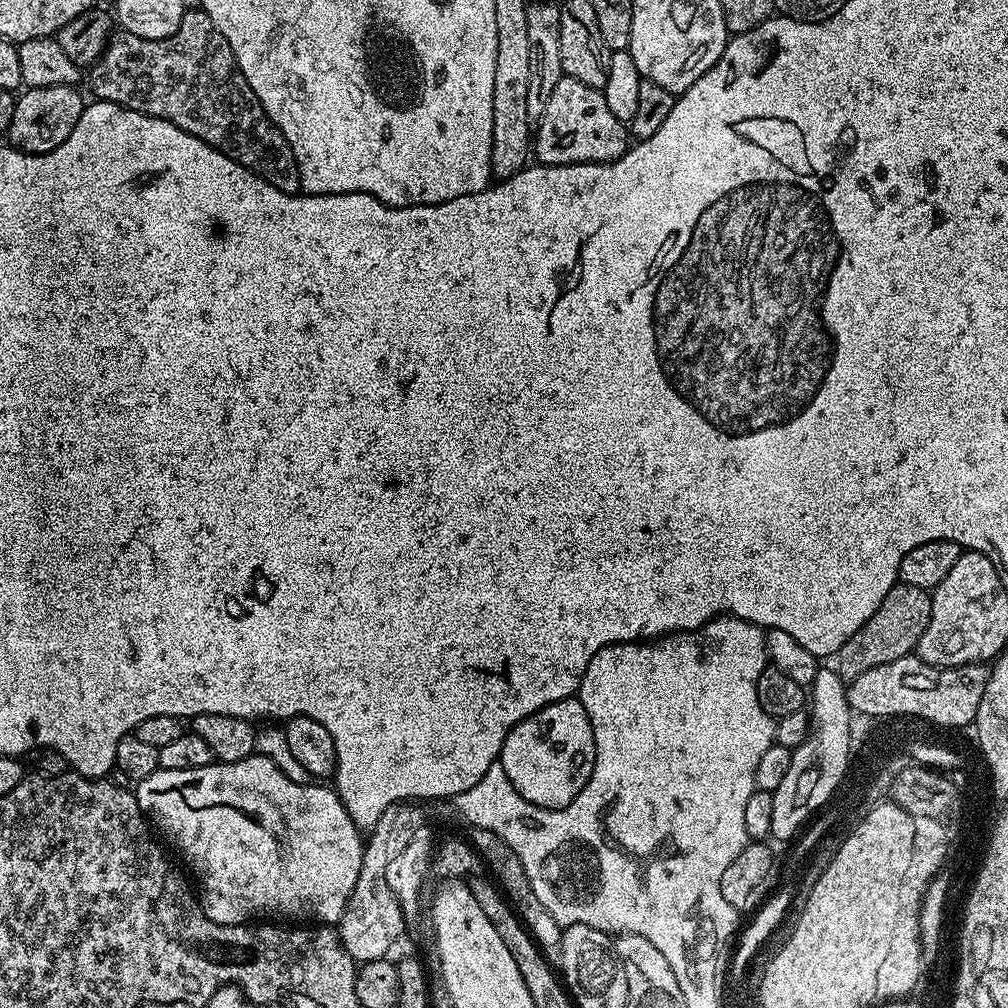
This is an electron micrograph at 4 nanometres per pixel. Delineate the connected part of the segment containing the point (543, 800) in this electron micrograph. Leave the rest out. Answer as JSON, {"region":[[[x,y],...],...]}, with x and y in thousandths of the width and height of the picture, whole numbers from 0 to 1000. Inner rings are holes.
{"region":[[[573,692],[544,698],[504,725],[495,758],[510,784],[536,802],[561,802],[581,781],[589,764],[591,741],[585,712]]]}

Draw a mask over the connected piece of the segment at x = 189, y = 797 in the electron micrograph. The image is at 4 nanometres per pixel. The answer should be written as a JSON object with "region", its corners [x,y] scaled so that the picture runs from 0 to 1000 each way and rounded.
{"region":[[[251,748],[240,752],[240,756],[228,756],[227,758],[211,756],[204,760],[196,760],[192,764],[165,764],[158,761],[153,768],[149,768],[144,774],[138,775],[134,779],[133,785],[139,805],[154,820],[156,817],[171,832],[172,839],[183,848],[183,853],[187,856],[188,861],[186,861],[186,864],[188,869],[188,864],[190,864],[191,870],[189,869],[189,872],[192,877],[192,872],[194,872],[195,878],[193,877],[193,880],[196,882],[198,902],[202,904],[204,911],[208,911],[217,917],[242,919],[253,914],[255,912],[255,910],[253,911],[254,908],[258,908],[258,911],[269,911],[274,915],[306,915],[309,914],[306,912],[311,909],[313,912],[311,914],[316,915],[318,918],[333,919],[336,918],[337,912],[340,911],[341,905],[345,902],[345,892],[348,891],[352,875],[355,874],[363,833],[358,822],[351,819],[347,808],[343,808],[343,800],[339,800],[337,791],[328,781],[320,782],[317,778],[320,777],[309,776],[297,779],[296,776],[290,776],[288,772],[284,772],[284,768],[268,752]]]}

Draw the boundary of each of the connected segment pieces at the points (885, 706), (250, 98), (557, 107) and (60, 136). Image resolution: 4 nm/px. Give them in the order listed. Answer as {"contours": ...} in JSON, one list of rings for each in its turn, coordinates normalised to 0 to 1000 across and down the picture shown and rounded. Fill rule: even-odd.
{"contours":[[[[906,649],[903,651],[896,651],[891,653],[887,657],[879,657],[879,661],[867,661],[867,665],[859,665],[859,669],[851,669],[851,673],[847,673],[843,676],[839,683],[839,689],[841,691],[841,700],[845,703],[846,707],[852,708],[854,711],[860,711],[868,706],[882,707],[882,706],[909,706],[917,707],[917,710],[923,710],[931,715],[937,715],[938,718],[951,718],[960,714],[960,711],[964,710],[965,707],[970,706],[970,696],[974,696],[974,688],[978,685],[978,679],[980,677],[980,671],[982,663],[979,658],[974,659],[955,659],[949,663],[928,663],[923,661],[919,657],[915,657],[913,652]]],[[[201,10],[193,11],[184,11],[177,30],[160,40],[146,40],[116,31],[107,49],[89,68],[90,94],[167,119],[212,149],[223,151],[232,161],[268,181],[268,185],[289,194],[295,193],[299,185],[292,149],[264,109],[260,109],[232,58],[232,50],[228,50],[228,42],[220,38],[220,30],[208,22]]],[[[559,75],[550,85],[546,97],[540,102],[540,111],[530,127],[530,155],[537,163],[606,163],[625,146],[625,131],[620,120],[609,117],[605,105],[601,105],[598,90],[586,87],[573,77]]],[[[66,83],[21,90],[14,105],[14,121],[10,121],[10,129],[6,132],[7,142],[29,153],[49,151],[62,145],[83,112],[85,99],[79,96],[79,89],[78,86]]]]}

